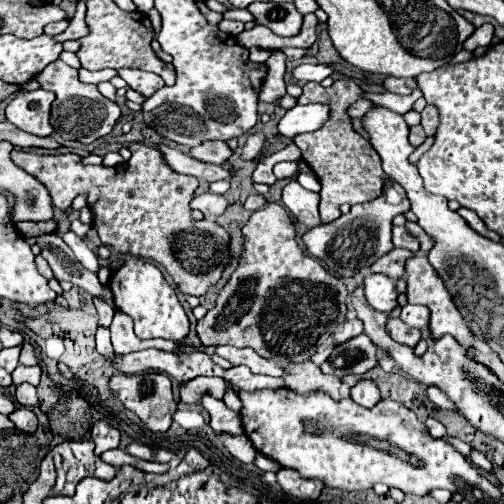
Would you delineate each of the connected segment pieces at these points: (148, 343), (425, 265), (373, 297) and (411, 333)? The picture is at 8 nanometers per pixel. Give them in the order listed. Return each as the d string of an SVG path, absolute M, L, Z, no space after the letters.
M114 308L114 320L110 324L110 332L112 332L112 344L114 350L118 354L130 354L136 350L146 350L146 348L160 348L160 350L168 350L174 352L180 346L176 342L170 340L138 340L138 336L134 336L134 322L130 320L130 316L126 316L124 312L118 312L118 308Z
M414 256L406 262L406 280L408 280L408 292L406 292L408 302L410 304L424 304L424 306L430 308L430 324L428 324L430 338L442 338L444 334L450 334L464 348L474 348L474 334L466 326L466 322L464 322L462 314L458 312L450 292L446 292L442 278L438 276L438 272L434 272L432 264L424 256Z
M370 274L364 280L366 288L366 300L370 302L372 308L380 312L390 312L398 306L398 292L396 292L396 282L384 274Z
M388 318L386 322L386 332L390 332L390 338L398 344L406 344L410 348L414 348L418 344L418 340L422 338L418 328L408 326L406 322L402 322L400 318Z

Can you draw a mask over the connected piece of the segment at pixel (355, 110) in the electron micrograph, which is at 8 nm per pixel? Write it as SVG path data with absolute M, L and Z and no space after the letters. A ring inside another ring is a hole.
M360 98L360 100L356 100L356 102L348 108L348 114L350 114L350 118L362 118L370 108L372 108L372 102Z

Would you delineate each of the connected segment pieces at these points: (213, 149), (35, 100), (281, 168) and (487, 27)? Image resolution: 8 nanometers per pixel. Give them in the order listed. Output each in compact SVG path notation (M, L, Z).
M212 140L212 142L206 142L206 144L198 144L190 150L190 156L200 160L200 162L210 162L210 164L224 164L230 156L232 156L232 150L228 148L226 142L222 140Z
M20 90L6 106L6 118L24 132L36 136L50 136L50 104L54 102L54 92L48 90Z
M278 162L274 166L274 174L278 180L282 178L292 178L298 172L298 162Z
M482 24L480 28L476 28L476 32L464 42L466 50L476 50L478 46L490 46L494 38L494 26L492 24Z

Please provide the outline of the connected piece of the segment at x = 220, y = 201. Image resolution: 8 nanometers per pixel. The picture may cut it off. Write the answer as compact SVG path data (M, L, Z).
M206 192L206 194L196 196L196 198L190 202L190 206L192 206L192 210L200 210L206 218L218 218L220 214L224 214L228 202L226 202L224 196Z

